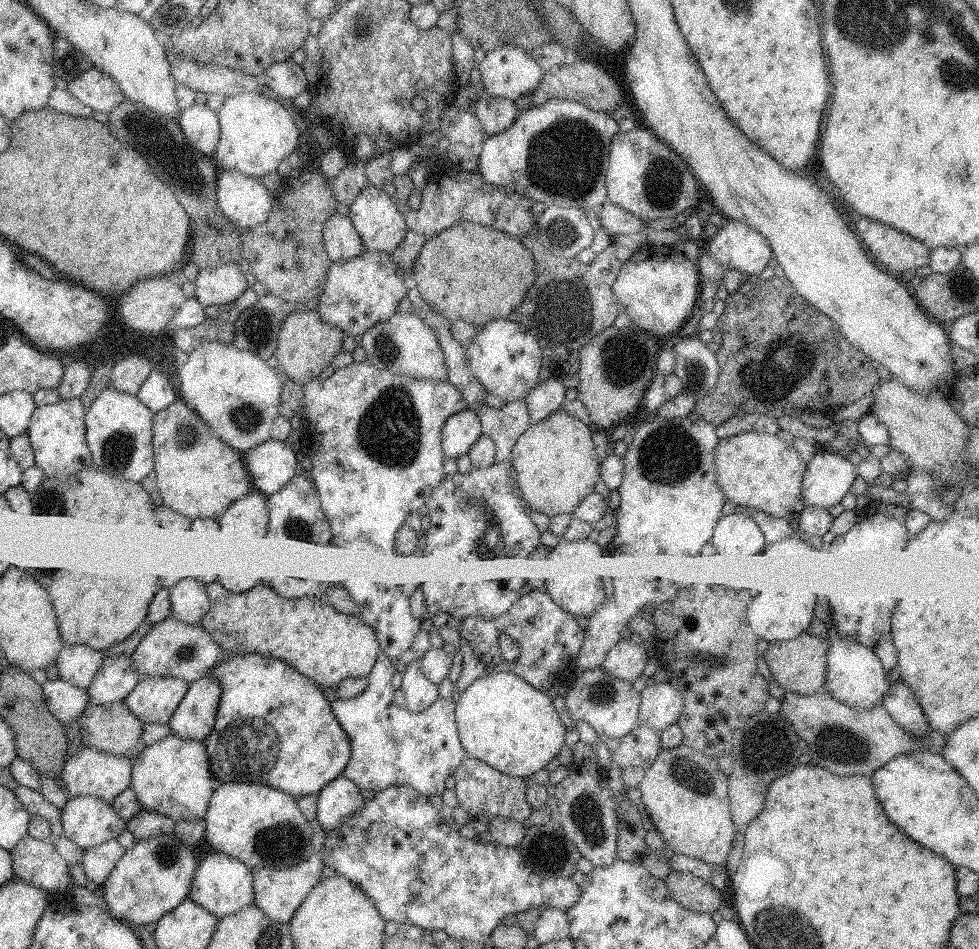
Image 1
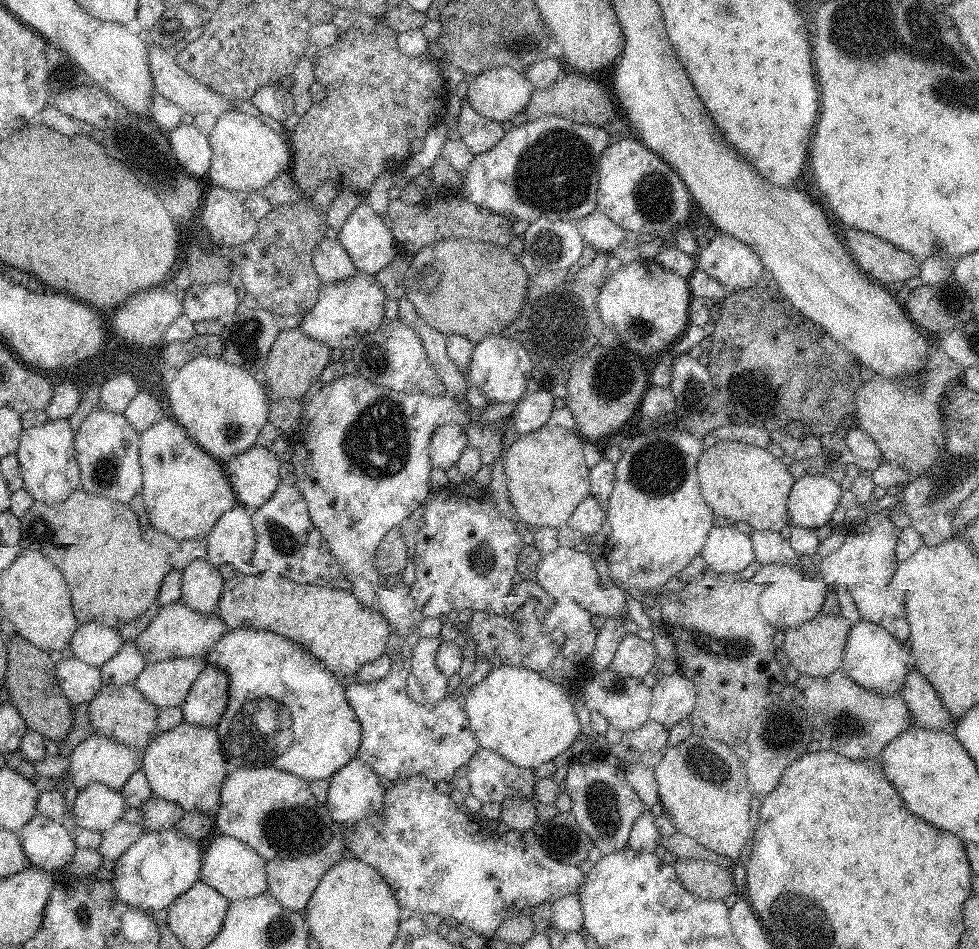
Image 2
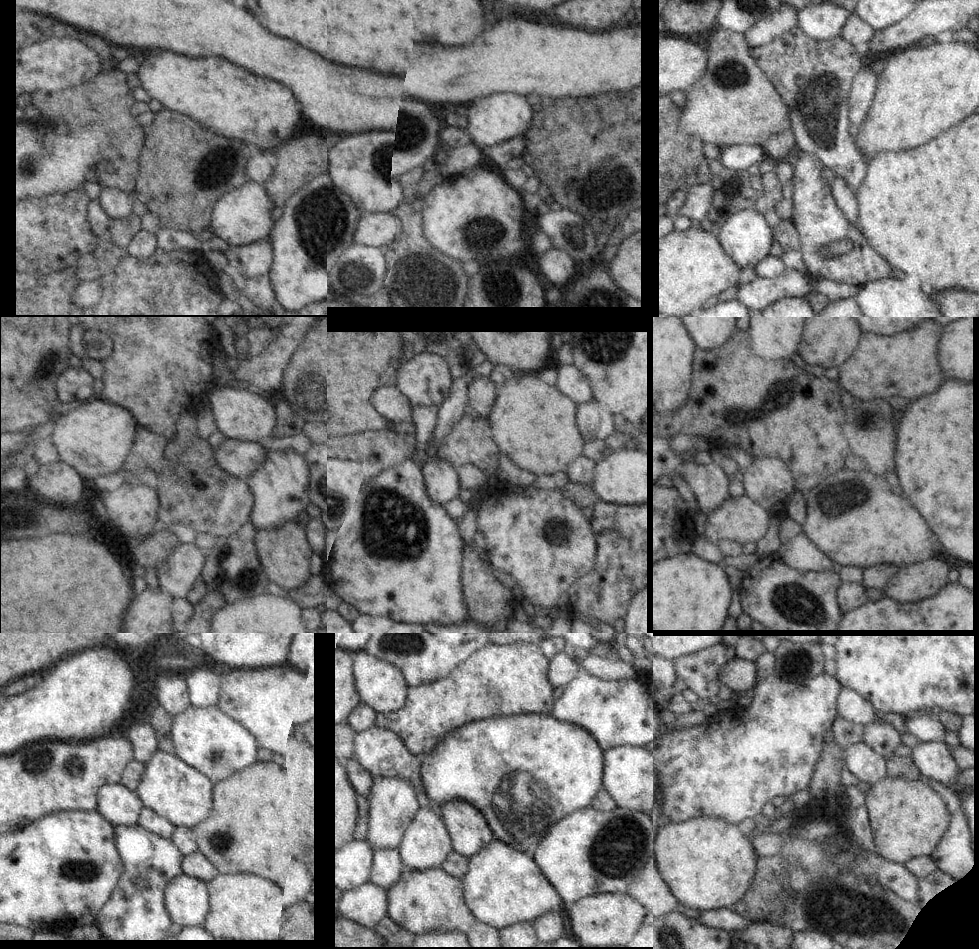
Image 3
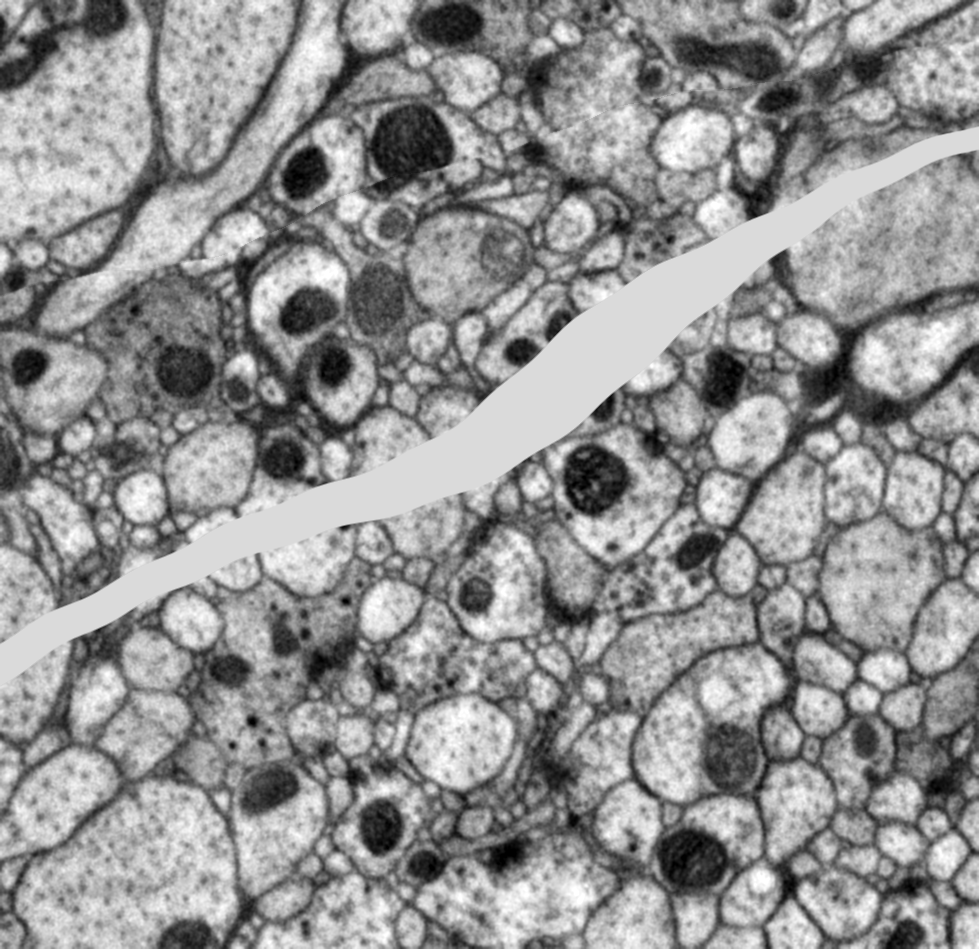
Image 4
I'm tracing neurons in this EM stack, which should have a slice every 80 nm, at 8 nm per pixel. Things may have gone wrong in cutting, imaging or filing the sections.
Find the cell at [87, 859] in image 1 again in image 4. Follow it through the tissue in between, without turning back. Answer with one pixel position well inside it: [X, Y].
[863, 860]

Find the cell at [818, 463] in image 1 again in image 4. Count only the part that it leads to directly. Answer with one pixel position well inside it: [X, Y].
[142, 499]

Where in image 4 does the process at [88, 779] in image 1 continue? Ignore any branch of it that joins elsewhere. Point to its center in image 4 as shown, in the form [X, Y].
[900, 798]

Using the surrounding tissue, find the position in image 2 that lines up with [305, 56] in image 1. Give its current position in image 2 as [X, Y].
[293, 81]

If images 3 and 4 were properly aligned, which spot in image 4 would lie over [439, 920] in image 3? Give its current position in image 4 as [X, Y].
[866, 768]

